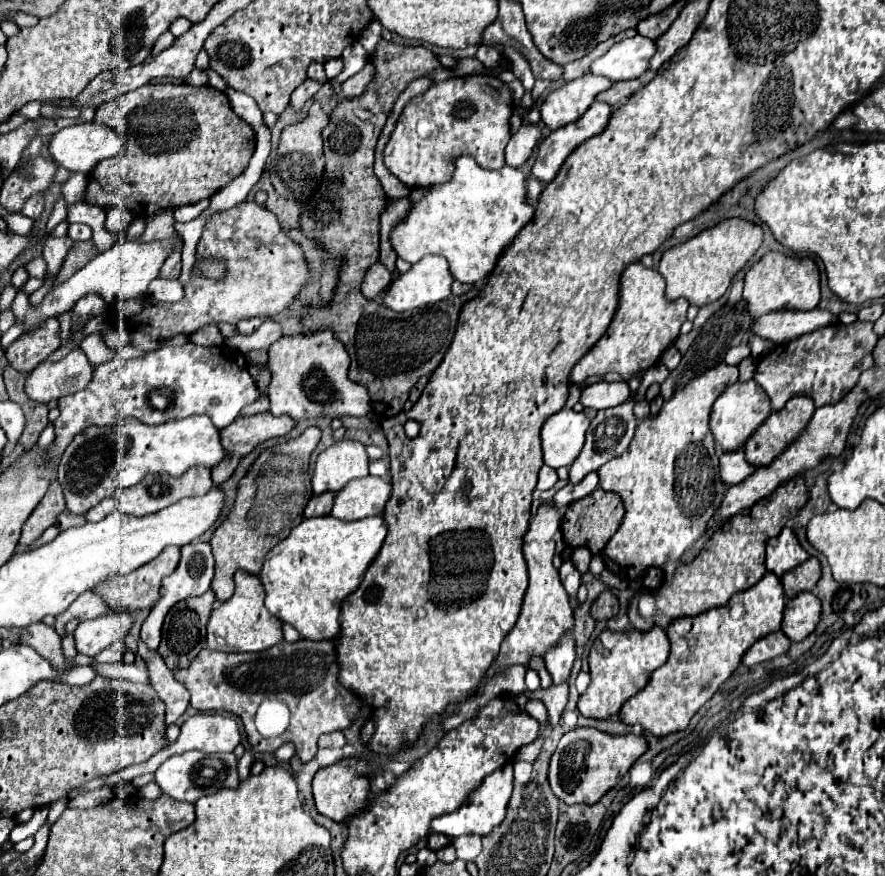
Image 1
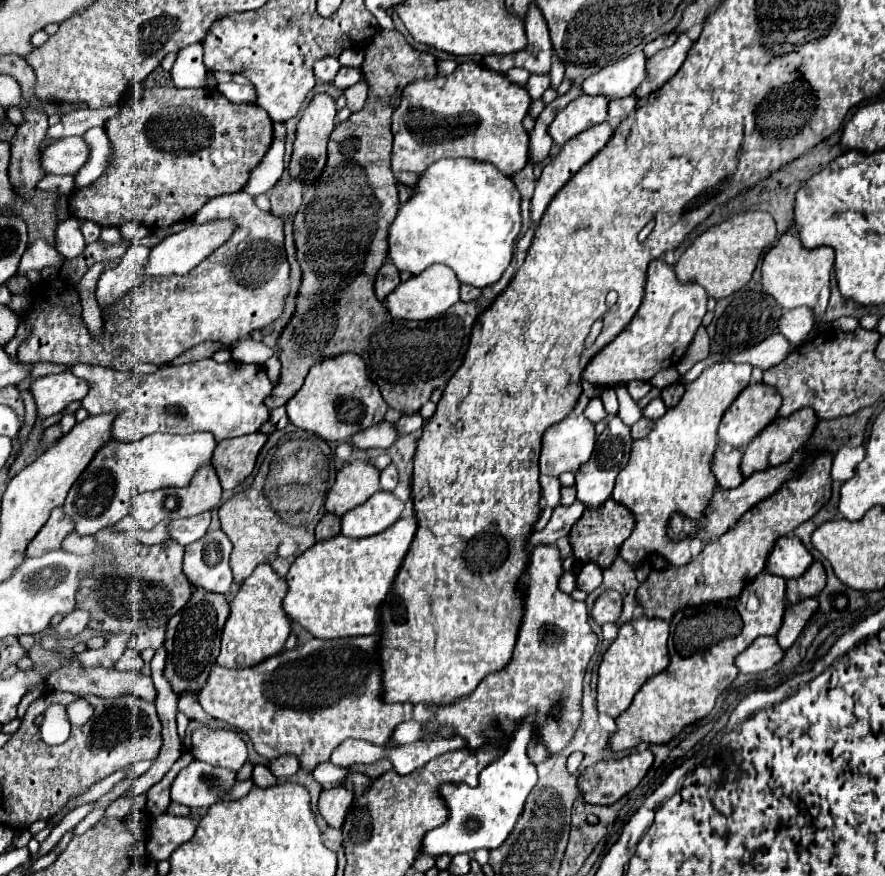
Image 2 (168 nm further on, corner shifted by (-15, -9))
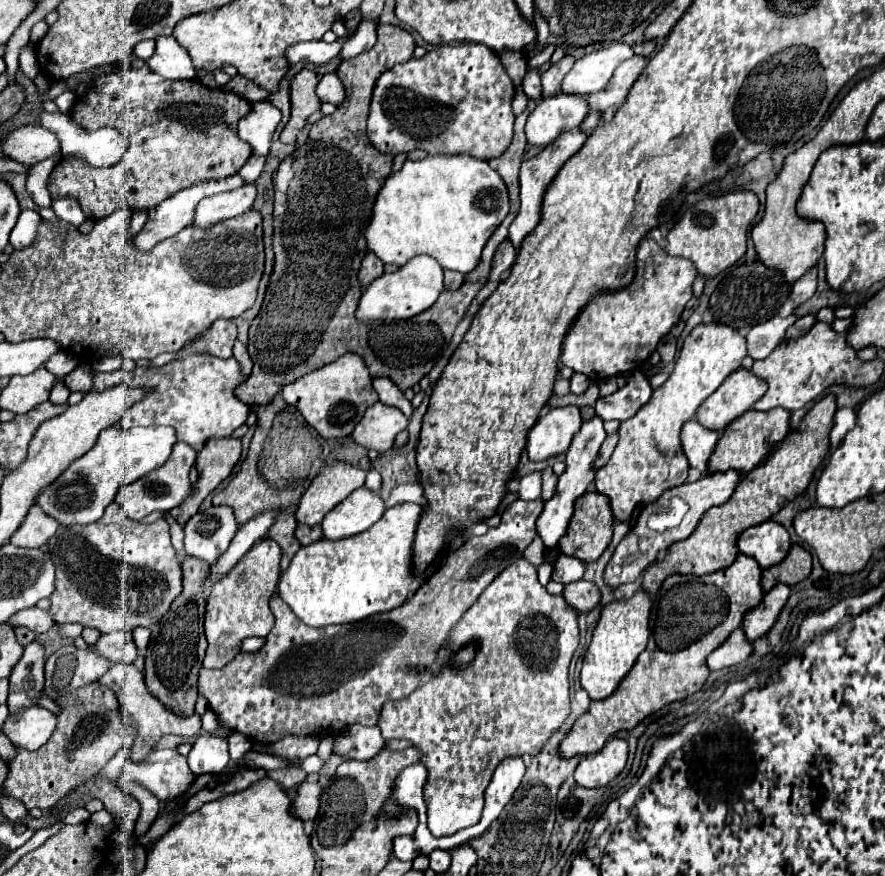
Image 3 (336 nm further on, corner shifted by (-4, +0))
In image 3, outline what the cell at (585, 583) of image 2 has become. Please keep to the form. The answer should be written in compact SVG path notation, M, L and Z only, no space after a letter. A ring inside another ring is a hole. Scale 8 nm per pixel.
M561 555L555 565L553 565L553 575L551 579L553 581L559 581L563 585L567 583L573 583L573 581L579 581L583 577L583 569L585 569L585 563L583 561L577 561L577 557L569 557L569 555Z

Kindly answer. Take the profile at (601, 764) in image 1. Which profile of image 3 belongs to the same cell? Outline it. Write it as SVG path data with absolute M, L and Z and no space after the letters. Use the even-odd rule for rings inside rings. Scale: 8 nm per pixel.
M609 739L605 747L579 761L575 769L575 781L583 787L601 787L615 779L627 763L627 741L625 739Z

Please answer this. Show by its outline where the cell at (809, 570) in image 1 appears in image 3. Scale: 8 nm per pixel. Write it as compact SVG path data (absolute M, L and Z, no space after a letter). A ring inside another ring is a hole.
M793 543L787 557L779 565L763 569L761 587L763 591L769 591L777 583L785 583L791 587L803 581L809 573L811 573L811 555L799 543Z

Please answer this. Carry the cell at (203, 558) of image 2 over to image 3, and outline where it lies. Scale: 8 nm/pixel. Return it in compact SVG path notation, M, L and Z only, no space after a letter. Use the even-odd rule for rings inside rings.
M211 505L209 509L195 513L185 525L185 553L203 557L207 563L217 561L229 547L237 525L229 505Z

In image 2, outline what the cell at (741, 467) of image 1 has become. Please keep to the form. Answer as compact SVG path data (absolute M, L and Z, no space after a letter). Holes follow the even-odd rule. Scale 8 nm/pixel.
M720 446L716 448L714 458L714 470L716 478L720 478L720 488L736 488L740 482L744 482L744 474L740 474L740 462L742 462L742 450L726 450L722 452Z

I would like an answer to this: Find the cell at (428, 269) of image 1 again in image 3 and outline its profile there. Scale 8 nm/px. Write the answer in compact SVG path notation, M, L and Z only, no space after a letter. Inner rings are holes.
M415 255L409 259L403 267L399 267L395 273L383 273L377 277L361 295L357 305L357 319L371 323L377 319L393 321L393 319L411 319L419 315L421 311L429 309L437 297L443 293L443 269L437 263L437 259L429 255Z

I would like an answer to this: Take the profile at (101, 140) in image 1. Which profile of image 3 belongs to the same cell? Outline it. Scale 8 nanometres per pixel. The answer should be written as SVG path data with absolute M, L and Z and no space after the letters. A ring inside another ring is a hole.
M23 125L13 129L3 139L3 153L23 165L35 165L59 151L59 141L53 133L39 125Z

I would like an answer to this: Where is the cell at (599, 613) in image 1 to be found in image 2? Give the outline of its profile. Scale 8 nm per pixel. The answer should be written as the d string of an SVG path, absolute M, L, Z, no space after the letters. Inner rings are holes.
M606 590L594 604L592 618L596 624L606 624L606 622L616 622L622 614L622 596L614 590Z

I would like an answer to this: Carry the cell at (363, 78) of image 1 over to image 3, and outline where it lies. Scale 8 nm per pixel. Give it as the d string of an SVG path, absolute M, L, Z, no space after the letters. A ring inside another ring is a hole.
M325 73L315 91L317 91L317 97L323 103L341 105L341 101L345 99L345 87L341 85L341 81L339 81L339 77L335 73Z

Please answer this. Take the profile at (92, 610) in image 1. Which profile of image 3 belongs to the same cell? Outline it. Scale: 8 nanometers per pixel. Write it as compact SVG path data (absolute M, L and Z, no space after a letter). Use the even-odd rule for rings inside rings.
M29 607L29 609L23 609L21 613L15 613L9 621L7 621L9 627L27 627L31 629L35 635L41 635L41 633L47 633L55 623L53 619L49 617L47 611L41 611L37 607Z

